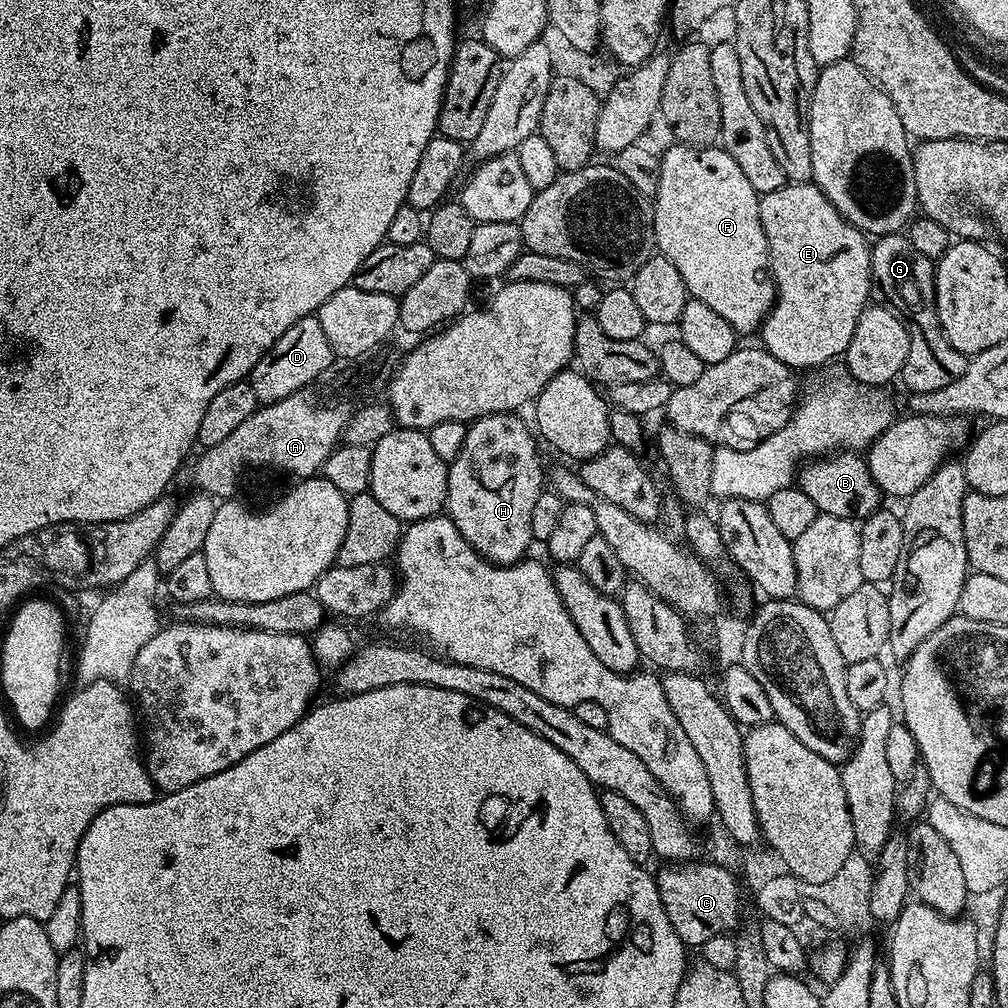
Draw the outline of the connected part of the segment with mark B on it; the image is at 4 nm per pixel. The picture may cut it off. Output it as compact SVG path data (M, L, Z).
M832 454L827 458L813 459L799 469L798 487L814 501L817 513L826 516L862 522L882 508L880 487L870 474L867 459L860 454Z

